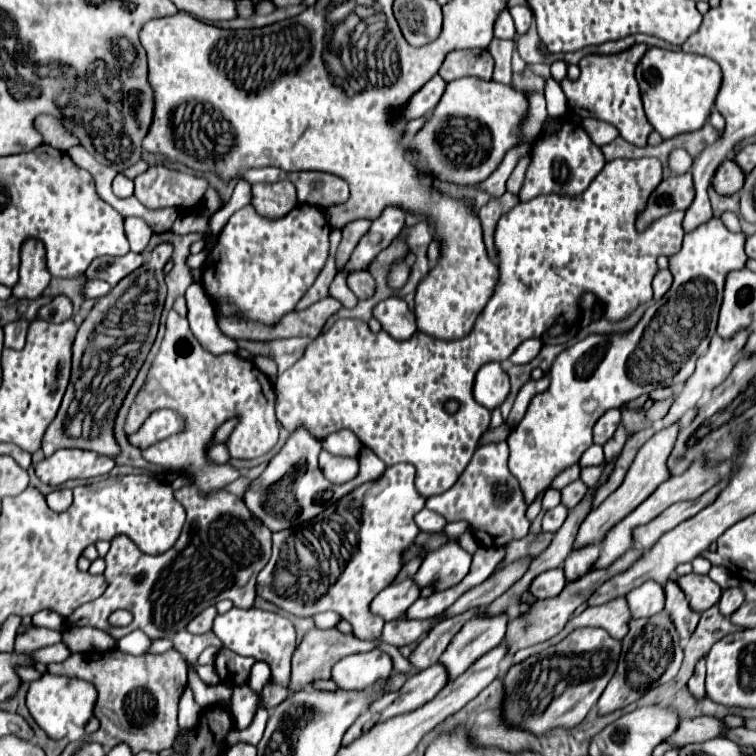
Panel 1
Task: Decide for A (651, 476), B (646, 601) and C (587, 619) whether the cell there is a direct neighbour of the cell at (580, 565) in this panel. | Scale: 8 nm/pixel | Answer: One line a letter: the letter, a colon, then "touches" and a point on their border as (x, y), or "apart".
A: touches (586, 543)
B: apart
C: apart

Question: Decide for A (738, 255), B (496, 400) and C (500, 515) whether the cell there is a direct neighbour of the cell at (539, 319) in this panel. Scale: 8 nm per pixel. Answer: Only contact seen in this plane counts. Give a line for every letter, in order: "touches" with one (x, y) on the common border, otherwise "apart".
A: touches (680, 246)
B: touches (474, 382)
C: touches (457, 477)

